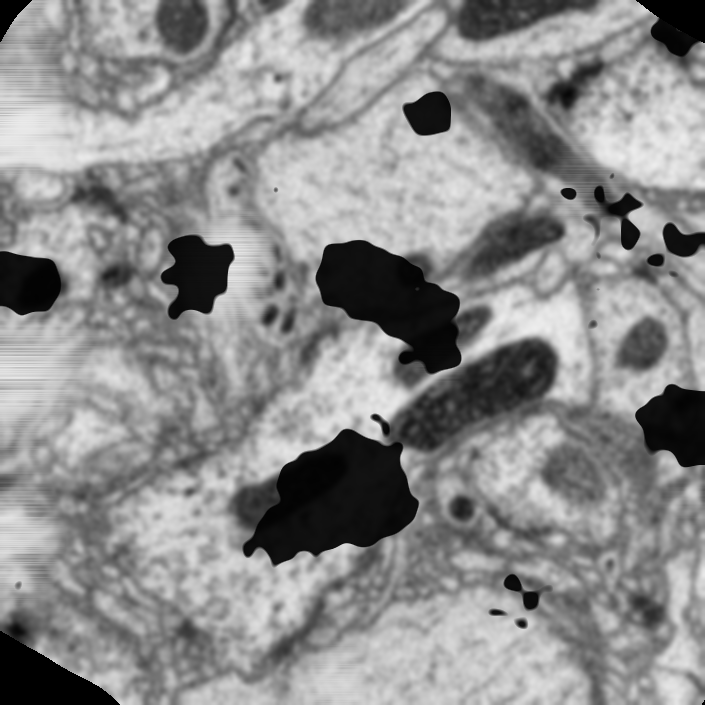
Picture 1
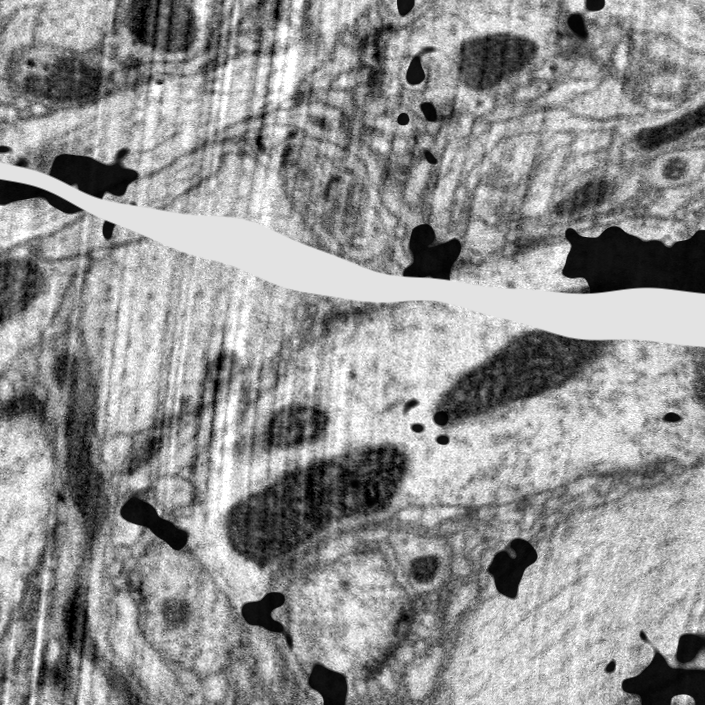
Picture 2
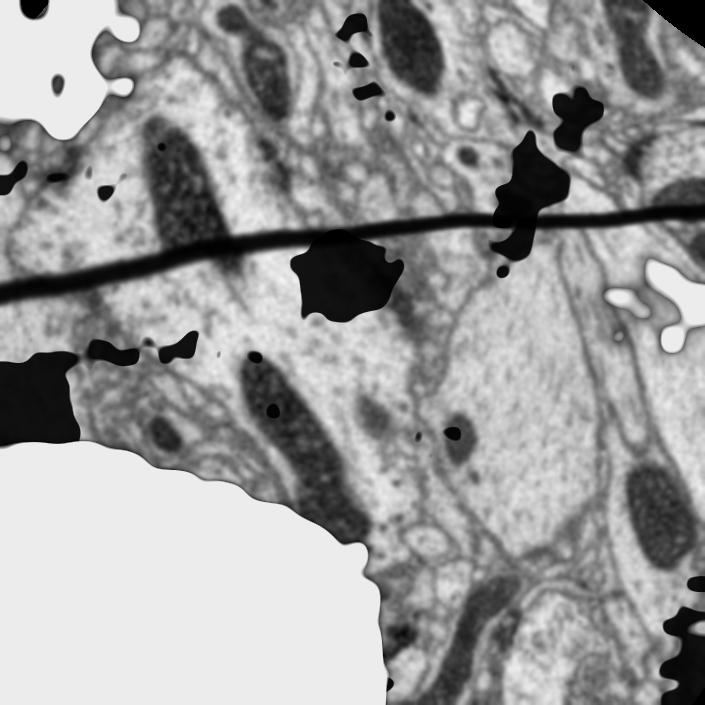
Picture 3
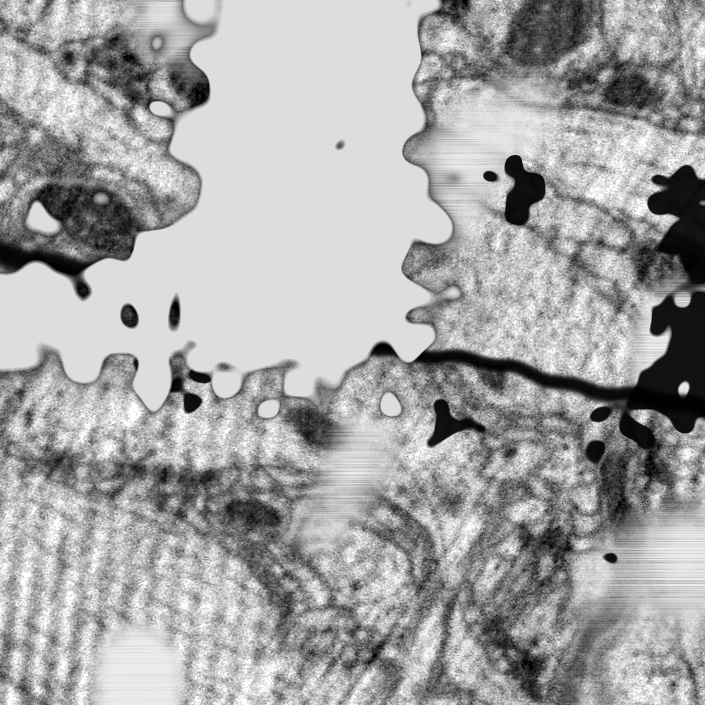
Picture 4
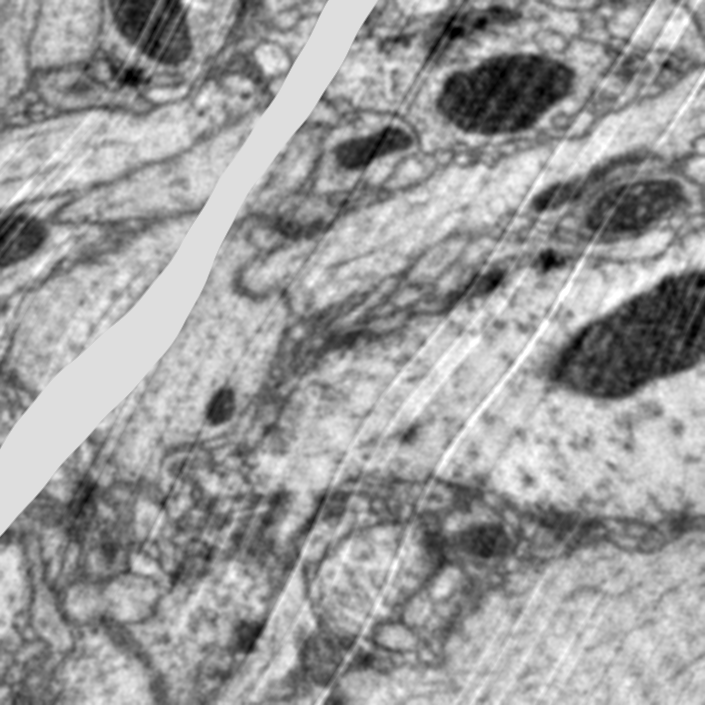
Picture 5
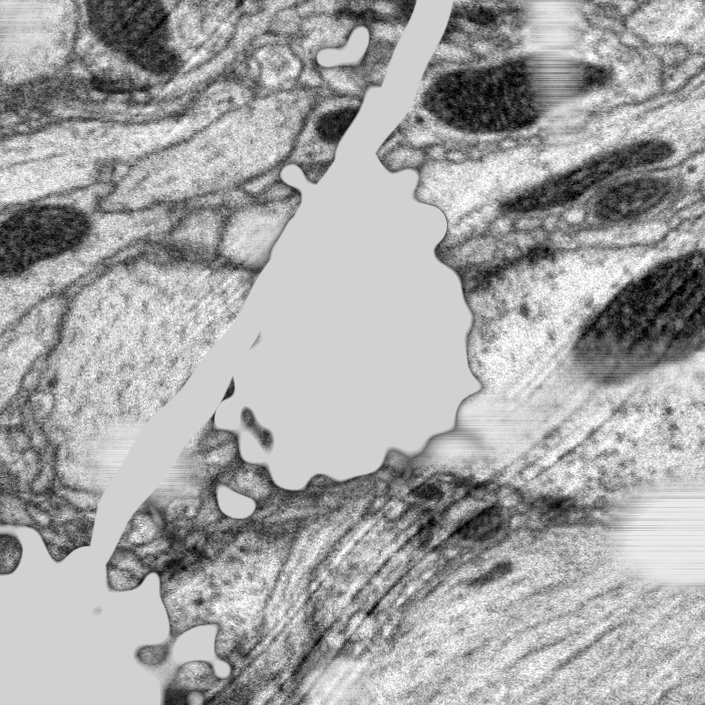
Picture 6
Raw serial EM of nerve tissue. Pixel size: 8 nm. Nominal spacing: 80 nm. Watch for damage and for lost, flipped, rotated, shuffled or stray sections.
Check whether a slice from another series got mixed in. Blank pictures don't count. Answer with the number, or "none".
none

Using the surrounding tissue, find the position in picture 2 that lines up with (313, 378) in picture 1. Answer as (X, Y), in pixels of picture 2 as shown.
(382, 329)

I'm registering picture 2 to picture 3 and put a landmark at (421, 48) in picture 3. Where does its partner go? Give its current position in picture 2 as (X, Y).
(475, 59)

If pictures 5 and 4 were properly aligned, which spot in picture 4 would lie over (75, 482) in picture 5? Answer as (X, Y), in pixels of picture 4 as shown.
(668, 458)

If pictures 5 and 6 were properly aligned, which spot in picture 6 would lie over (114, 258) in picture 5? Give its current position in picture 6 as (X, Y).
(149, 251)

